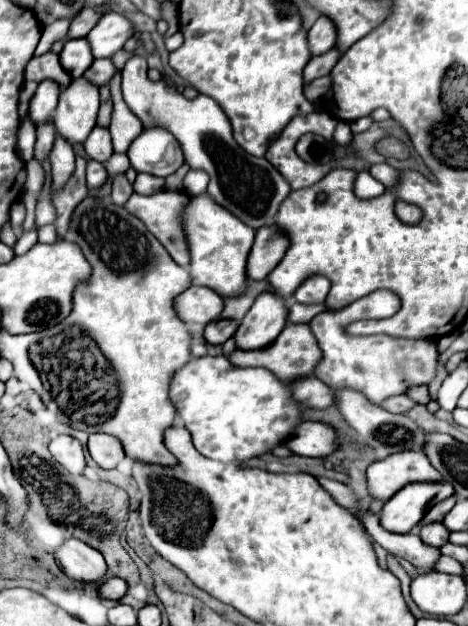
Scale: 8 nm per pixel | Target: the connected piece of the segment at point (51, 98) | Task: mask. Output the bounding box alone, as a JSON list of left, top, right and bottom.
[29,80,61,124]

